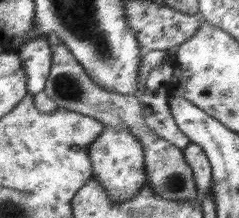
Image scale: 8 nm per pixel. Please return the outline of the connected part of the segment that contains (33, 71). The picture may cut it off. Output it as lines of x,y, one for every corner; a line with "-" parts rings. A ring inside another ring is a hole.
34,38
18,46
16,53
23,60
24,73
28,77
28,93
34,96
42,92
51,72
53,48
44,38

